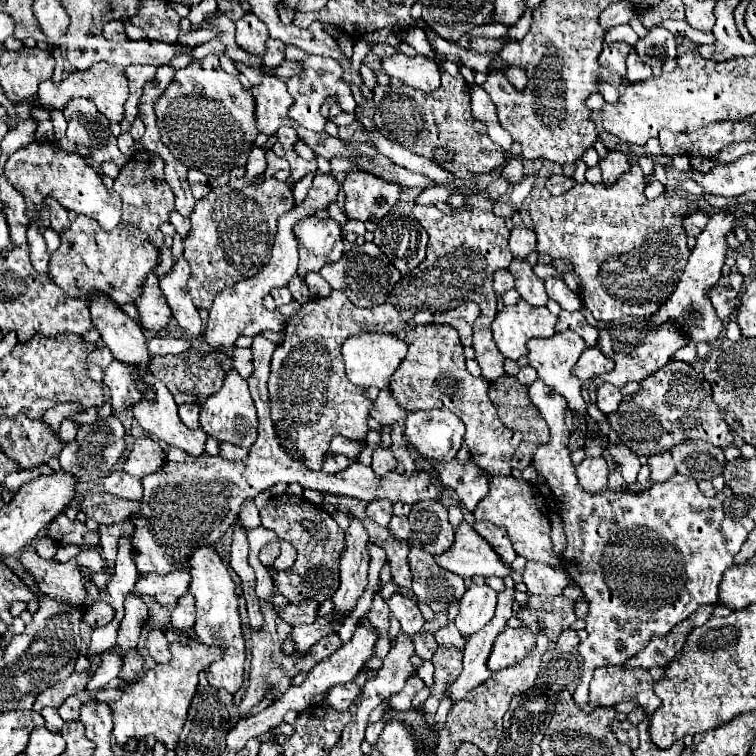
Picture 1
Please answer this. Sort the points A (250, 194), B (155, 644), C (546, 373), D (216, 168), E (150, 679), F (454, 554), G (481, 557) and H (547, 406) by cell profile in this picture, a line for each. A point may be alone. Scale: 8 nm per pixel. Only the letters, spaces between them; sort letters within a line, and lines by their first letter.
A
B
C
D
E
F G
H

